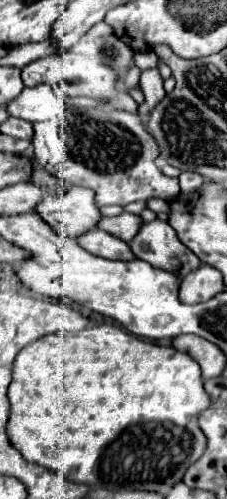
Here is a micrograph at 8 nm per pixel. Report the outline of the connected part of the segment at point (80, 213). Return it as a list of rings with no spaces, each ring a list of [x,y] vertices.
[[[35,162],[32,164],[33,174],[29,182],[45,187],[47,190],[45,200],[35,207],[35,211],[49,226],[53,226],[57,230],[57,234],[69,236],[69,238],[75,240],[75,238],[83,236],[85,232],[97,228],[97,224],[101,220],[101,212],[99,212],[99,208],[95,204],[95,192],[93,190],[87,190],[87,188],[81,188],[81,186],[71,186],[71,184],[65,184],[61,180],[55,180],[43,168],[39,168]]]

